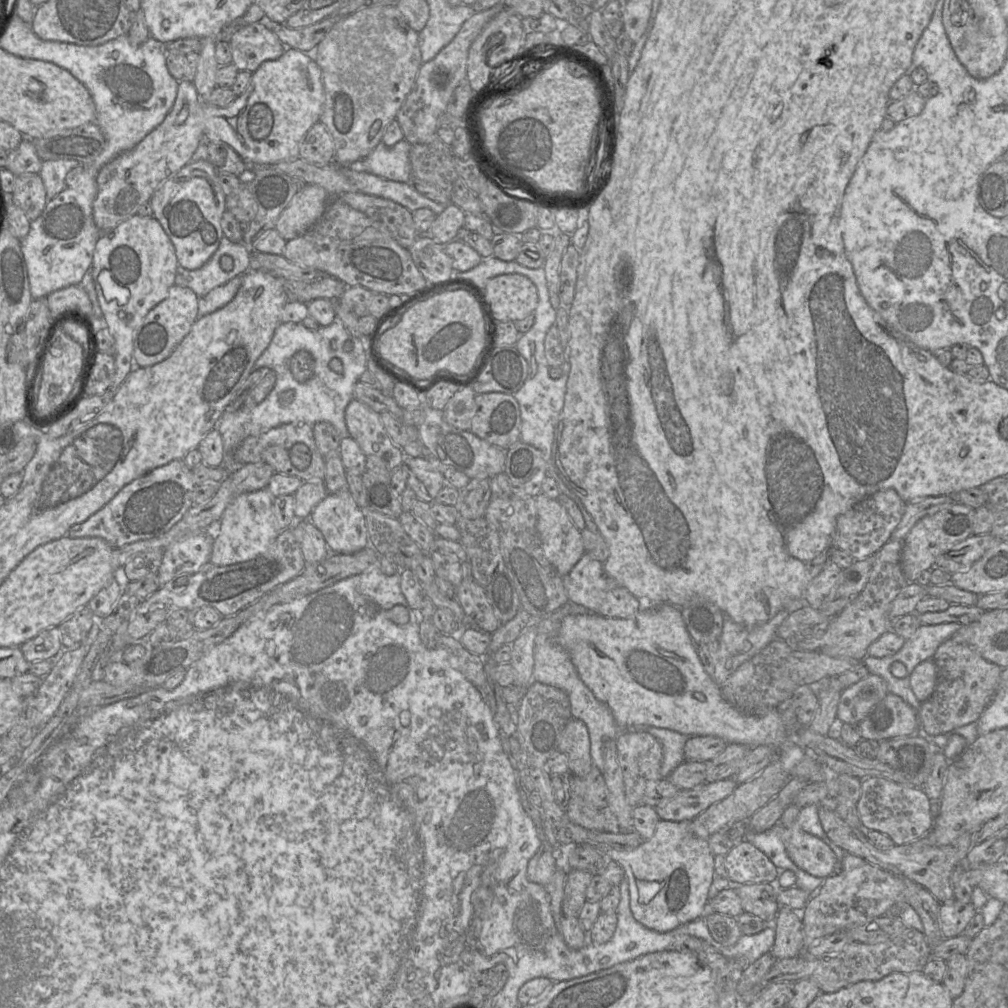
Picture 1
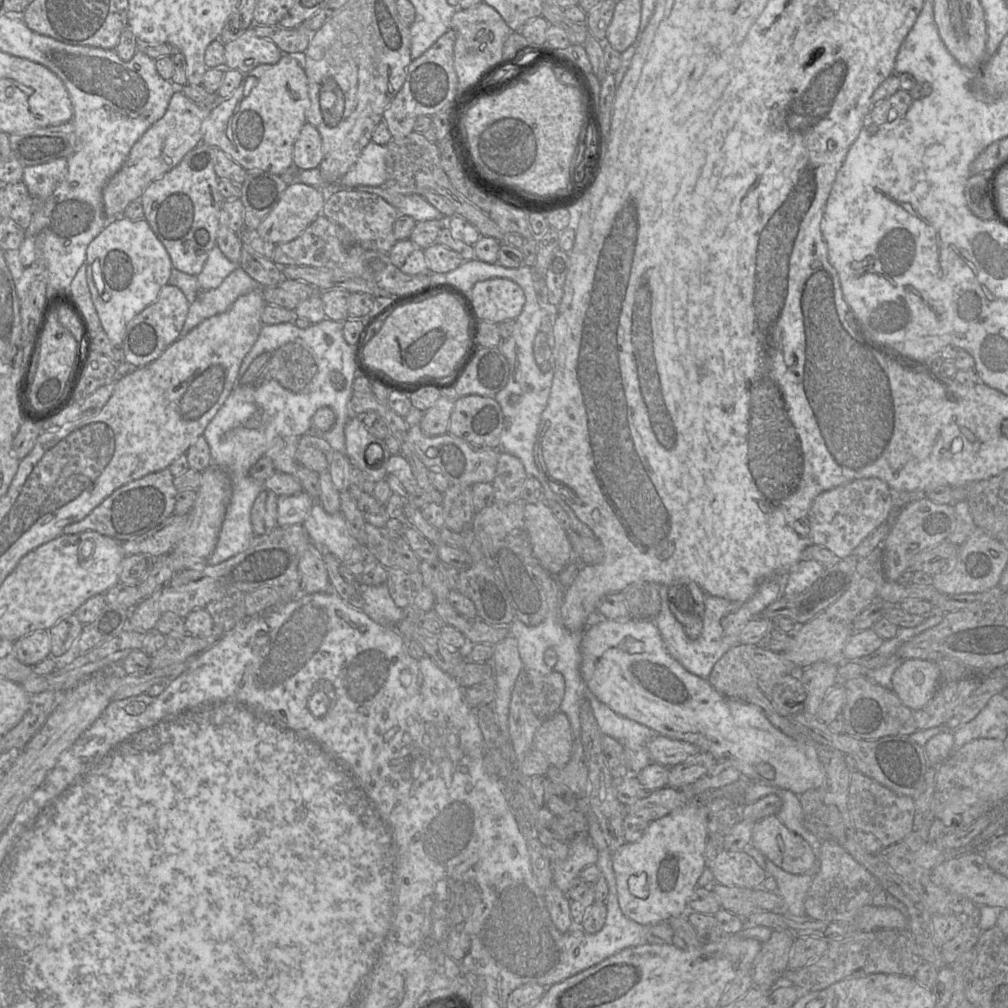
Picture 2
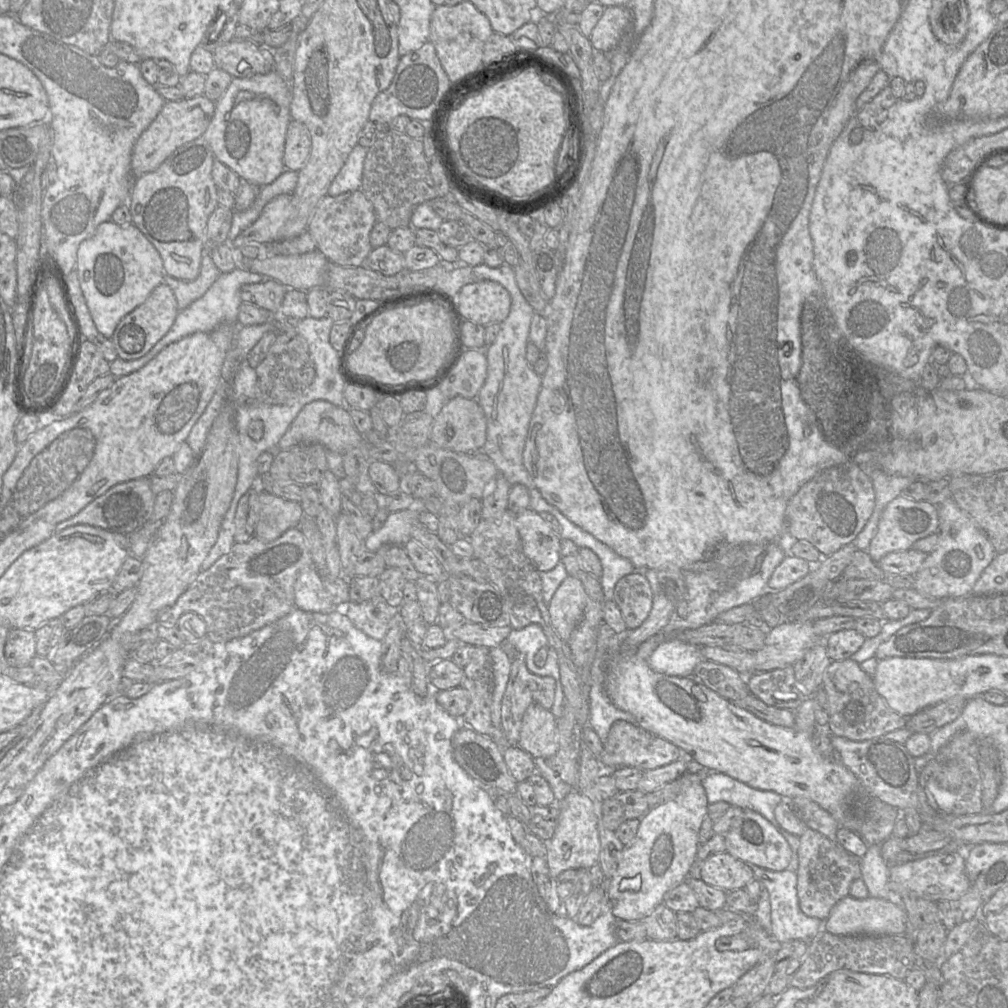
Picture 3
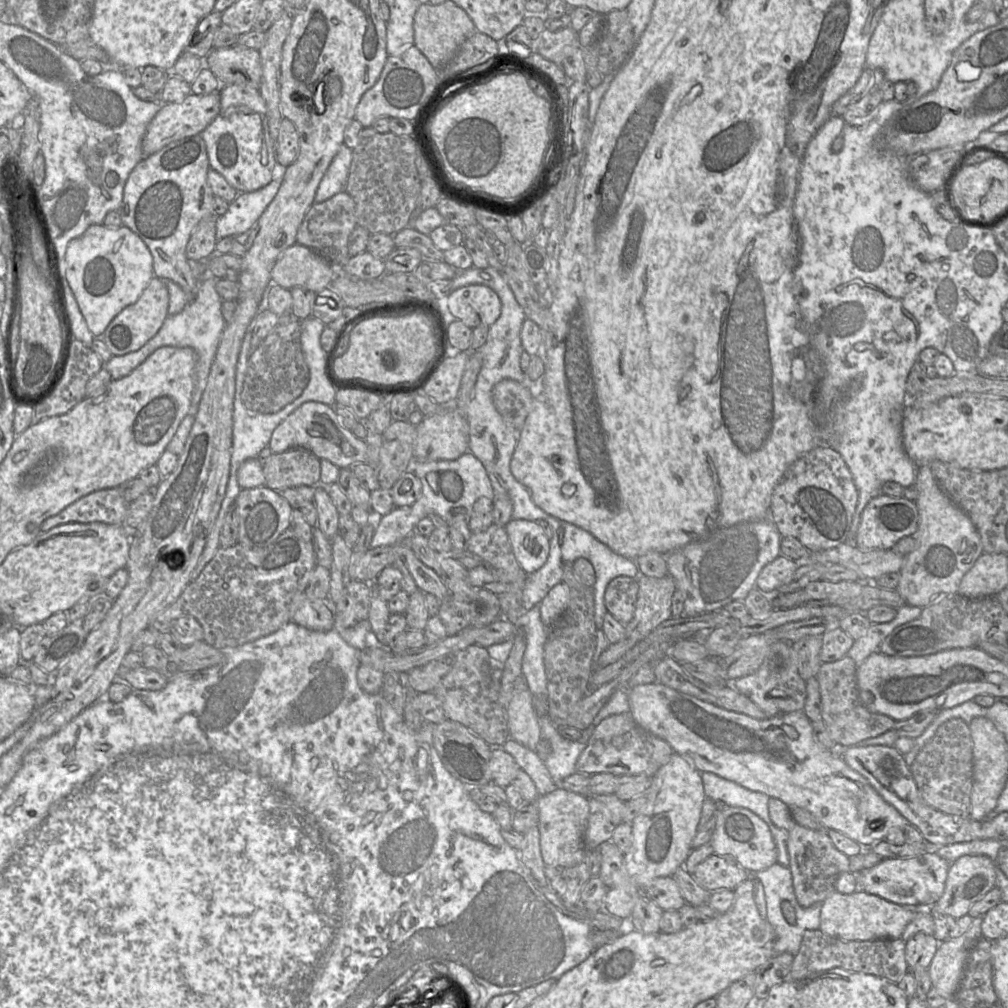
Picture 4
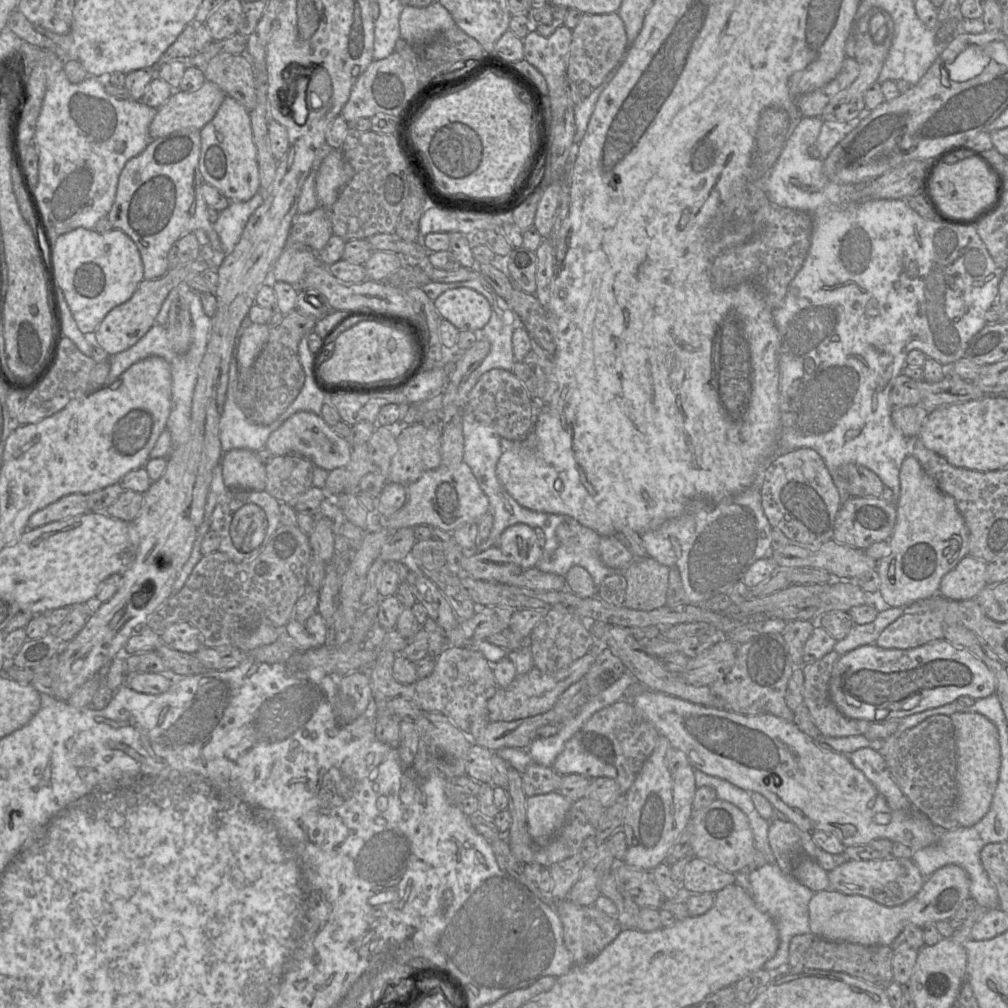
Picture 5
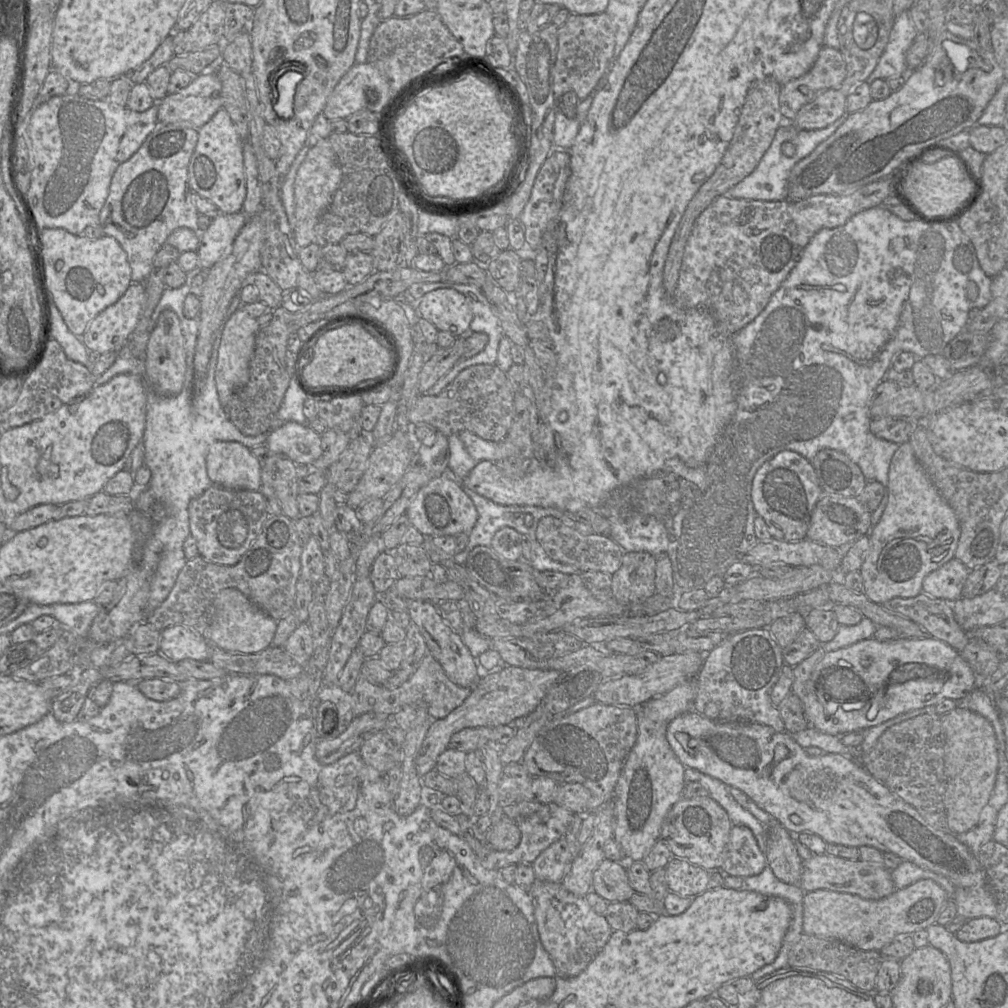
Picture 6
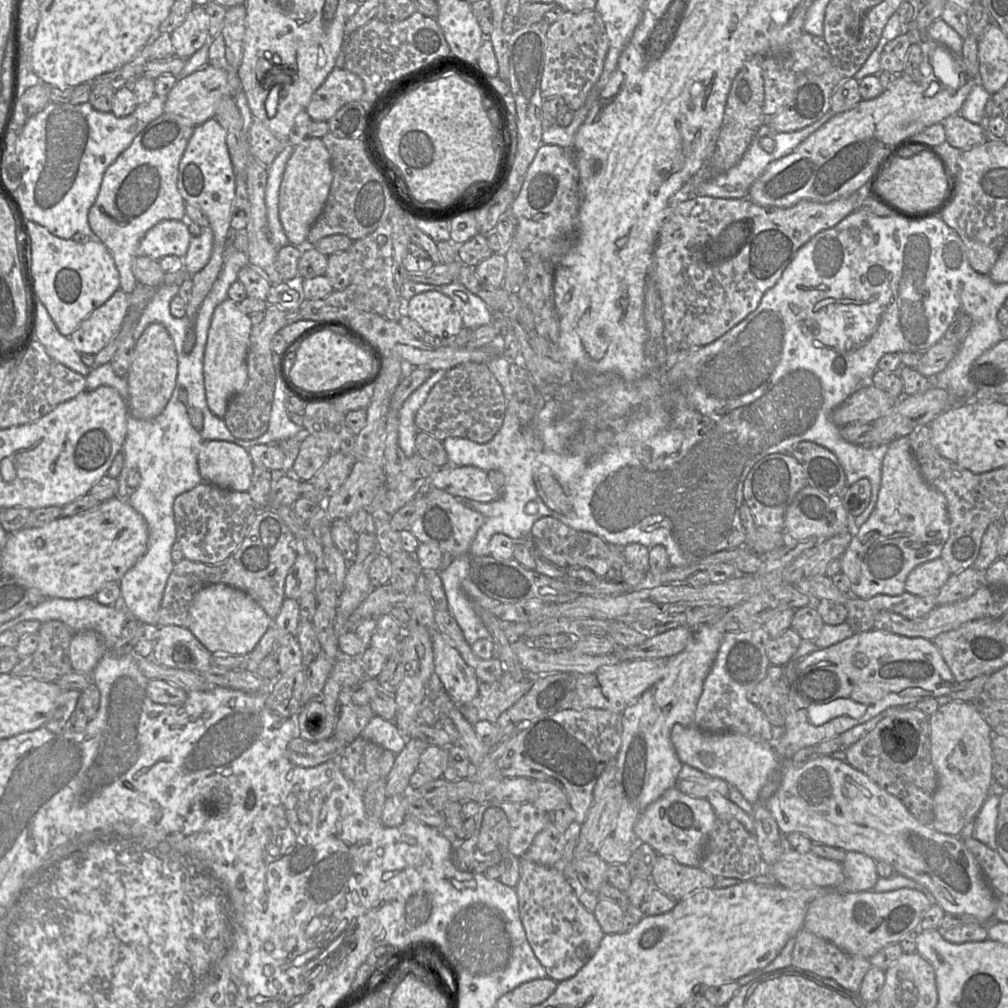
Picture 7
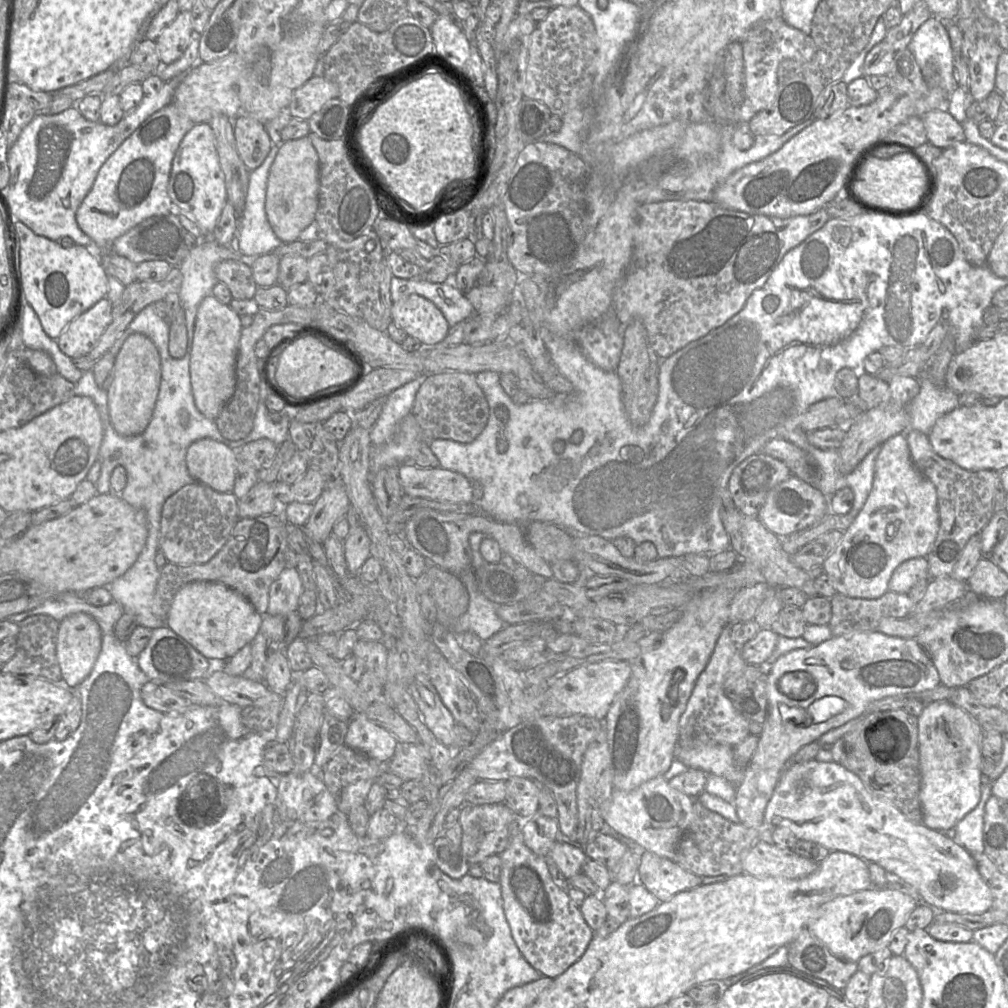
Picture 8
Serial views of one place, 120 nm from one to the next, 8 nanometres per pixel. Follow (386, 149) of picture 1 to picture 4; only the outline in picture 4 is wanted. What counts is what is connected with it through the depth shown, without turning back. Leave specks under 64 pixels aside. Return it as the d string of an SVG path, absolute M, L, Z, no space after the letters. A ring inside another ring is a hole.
M343 144L319 183L314 198L315 203L326 201L345 190L351 161L352 149Z

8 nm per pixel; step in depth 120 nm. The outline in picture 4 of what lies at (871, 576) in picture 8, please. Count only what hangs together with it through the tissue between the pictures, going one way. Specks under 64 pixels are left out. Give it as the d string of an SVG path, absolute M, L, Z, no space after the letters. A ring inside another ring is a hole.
M928 465L917 466L917 475L914 484L917 488L915 503L919 512L919 525L912 537L917 541L917 548L903 557L903 563L899 571L900 578L895 590L906 605L923 608L942 596L958 594L958 587L963 576L983 554L983 548L980 535L971 519L939 487Z

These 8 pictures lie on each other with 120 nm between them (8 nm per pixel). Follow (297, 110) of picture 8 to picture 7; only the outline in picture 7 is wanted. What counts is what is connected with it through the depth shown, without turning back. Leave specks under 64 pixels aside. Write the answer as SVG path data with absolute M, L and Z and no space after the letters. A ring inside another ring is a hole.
M334 68L313 93L305 111L312 120L327 121L345 104L360 101L363 93L364 83L359 76Z

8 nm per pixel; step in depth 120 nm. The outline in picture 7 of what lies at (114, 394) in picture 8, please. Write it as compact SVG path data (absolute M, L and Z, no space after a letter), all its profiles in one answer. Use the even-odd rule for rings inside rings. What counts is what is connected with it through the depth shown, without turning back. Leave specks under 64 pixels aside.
M150 324L135 341L132 361L125 376L128 384L128 414L142 420L159 415L175 389L177 372L178 357L170 334L163 324Z

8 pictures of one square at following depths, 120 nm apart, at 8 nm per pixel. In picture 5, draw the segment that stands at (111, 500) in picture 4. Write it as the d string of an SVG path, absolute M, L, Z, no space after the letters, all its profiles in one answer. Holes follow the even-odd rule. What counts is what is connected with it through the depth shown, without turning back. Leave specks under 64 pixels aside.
M69 494L32 514L27 527L28 529L34 529L54 521L65 520L88 512L91 511L88 507L86 494Z

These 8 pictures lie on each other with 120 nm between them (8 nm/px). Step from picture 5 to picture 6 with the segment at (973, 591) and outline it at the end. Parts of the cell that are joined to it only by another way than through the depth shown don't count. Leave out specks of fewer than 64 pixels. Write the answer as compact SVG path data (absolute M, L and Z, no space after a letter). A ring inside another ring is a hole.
M952 558L923 579L922 592L929 596L955 601L961 597L963 585L970 570L958 559Z

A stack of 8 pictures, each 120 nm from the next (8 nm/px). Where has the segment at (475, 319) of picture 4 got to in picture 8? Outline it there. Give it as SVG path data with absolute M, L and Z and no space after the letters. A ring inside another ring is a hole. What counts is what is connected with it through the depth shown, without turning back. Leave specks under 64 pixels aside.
M417 294L393 302L391 316L392 322L408 336L424 344L441 343L450 328L440 309L430 300Z

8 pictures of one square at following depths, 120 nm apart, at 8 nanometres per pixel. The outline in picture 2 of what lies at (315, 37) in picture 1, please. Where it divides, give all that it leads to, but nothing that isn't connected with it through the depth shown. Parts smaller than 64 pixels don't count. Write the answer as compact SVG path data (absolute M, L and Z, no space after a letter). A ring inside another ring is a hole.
M253 25L249 29L252 29L258 37L272 41L283 54L304 53L316 32L298 27L285 29L279 25Z

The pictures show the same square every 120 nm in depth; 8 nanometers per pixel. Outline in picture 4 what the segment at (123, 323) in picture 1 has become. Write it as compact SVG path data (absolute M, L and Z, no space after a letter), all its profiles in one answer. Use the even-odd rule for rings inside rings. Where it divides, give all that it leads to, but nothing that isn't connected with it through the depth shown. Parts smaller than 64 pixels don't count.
M91 225L79 237L72 239L65 254L65 279L75 296L80 311L94 336L100 336L112 319L126 306L136 302L154 277L153 256L144 241L130 228Z

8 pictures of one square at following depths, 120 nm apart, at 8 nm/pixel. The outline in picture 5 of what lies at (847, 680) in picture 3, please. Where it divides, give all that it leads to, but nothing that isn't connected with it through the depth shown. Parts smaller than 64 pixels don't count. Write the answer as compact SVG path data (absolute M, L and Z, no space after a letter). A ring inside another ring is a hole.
M831 651L824 655L821 659L804 664L802 668L804 676L803 685L803 703L809 710L814 724L820 731L821 735L826 737L848 737L863 735L868 728L873 724L867 720L851 719L844 716L837 707L833 704L829 695L829 680L834 663L840 655Z

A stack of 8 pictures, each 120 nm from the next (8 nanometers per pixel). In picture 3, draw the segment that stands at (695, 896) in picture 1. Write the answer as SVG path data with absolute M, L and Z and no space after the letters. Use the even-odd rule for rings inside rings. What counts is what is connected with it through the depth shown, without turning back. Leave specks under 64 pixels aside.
M702 780L693 782L674 799L651 808L642 818L636 836L620 854L617 869L609 881L609 900L613 915L625 921L641 921L663 903L666 892L686 881L696 863L699 831L708 815L708 800Z

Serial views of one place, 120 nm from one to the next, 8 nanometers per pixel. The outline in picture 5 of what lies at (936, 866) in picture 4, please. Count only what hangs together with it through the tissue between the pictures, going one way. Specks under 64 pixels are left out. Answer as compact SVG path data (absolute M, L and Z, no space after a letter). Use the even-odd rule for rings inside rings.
M911 858L847 860L828 871L828 878L831 890L864 896L887 907L901 905L913 898L926 879Z

